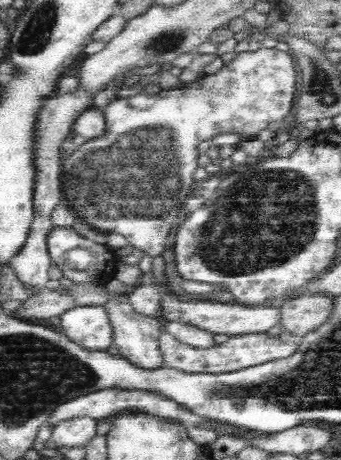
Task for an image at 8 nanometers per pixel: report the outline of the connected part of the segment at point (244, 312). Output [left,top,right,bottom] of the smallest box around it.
[159,296,280,336]

